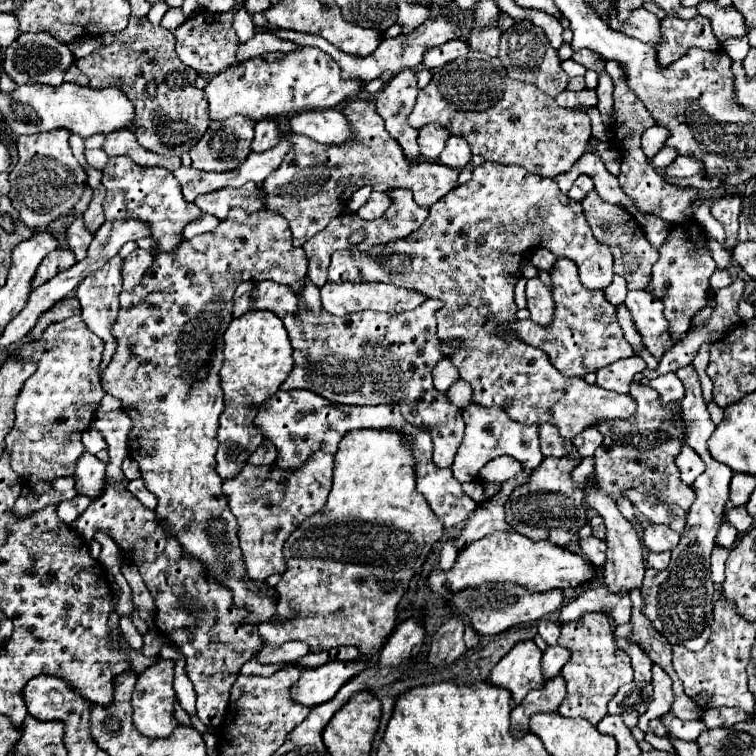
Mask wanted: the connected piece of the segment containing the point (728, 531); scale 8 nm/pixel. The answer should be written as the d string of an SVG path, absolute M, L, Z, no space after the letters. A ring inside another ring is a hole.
M724 523L722 531L716 537L716 545L724 547L724 549L732 549L732 545L736 543L736 539L738 539L738 531L730 523Z

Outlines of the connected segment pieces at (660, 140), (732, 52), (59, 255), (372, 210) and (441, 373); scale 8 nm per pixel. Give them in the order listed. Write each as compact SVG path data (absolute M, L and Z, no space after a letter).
M652 127L652 129L646 129L644 135L642 135L642 151L648 159L654 159L656 153L664 147L668 139L668 129L666 127Z
M742 37L742 39L728 39L721 44L721 49L724 53L734 61L742 61L744 59L744 55L748 55L748 49L750 49L750 45L748 45L748 39L746 37Z
M56 249L50 255L46 255L46 259L40 263L34 279L32 279L32 289L44 285L46 281L50 281L54 275L58 275L60 271L66 271L68 267L72 267L76 263L76 257L72 255L70 249Z
M374 191L374 193L370 195L370 199L366 201L366 205L358 211L358 215L360 215L362 219L376 219L376 217L380 217L390 205L391 201L388 193L376 193L376 191Z
M444 357L432 369L432 377L434 377L434 387L444 393L444 391L450 389L452 383L458 381L458 371L456 371L456 367L452 367L452 361L448 357Z

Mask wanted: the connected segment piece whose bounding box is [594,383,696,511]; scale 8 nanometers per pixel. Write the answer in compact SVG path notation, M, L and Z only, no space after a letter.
M632 383L630 395L638 405L630 419L612 419L596 425L604 435L604 443L594 453L596 481L600 483L602 491L608 491L608 495L620 495L626 489L636 489L644 491L646 495L656 495L664 503L680 505L688 511L696 501L696 491L680 481L680 471L674 463L682 443L686 443L684 421L678 419L678 425L672 421L672 411L660 405L658 393L652 387Z

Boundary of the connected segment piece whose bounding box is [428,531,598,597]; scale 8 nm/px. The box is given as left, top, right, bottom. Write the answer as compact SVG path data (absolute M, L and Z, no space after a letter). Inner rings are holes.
M516 531L492 533L458 553L458 559L450 571L434 569L428 577L428 587L444 597L470 587L482 585L484 581L510 581L526 587L528 591L550 591L550 589L568 589L592 581L598 575L598 569L582 559L576 553L570 553L564 547L556 547L548 541L532 541Z

